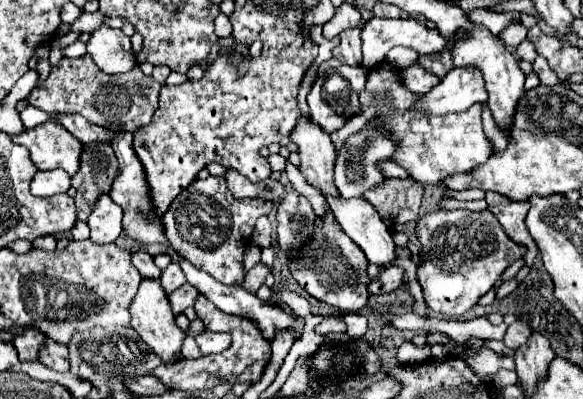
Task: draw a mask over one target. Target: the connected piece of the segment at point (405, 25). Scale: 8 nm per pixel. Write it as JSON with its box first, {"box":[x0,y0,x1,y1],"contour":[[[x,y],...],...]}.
{"box":[362,17,468,69],"contour":[[[372,17],[362,27],[362,53],[364,53],[362,65],[372,69],[372,65],[384,61],[386,53],[392,47],[396,47],[396,45],[410,47],[410,49],[418,51],[420,55],[430,55],[430,53],[440,53],[444,49],[452,49],[456,41],[464,41],[464,39],[468,39],[468,31],[466,29],[458,29],[454,33],[454,39],[444,39],[438,33],[438,29],[428,29],[426,25],[422,25],[422,23],[414,21],[414,19],[378,19],[378,17]]]}

